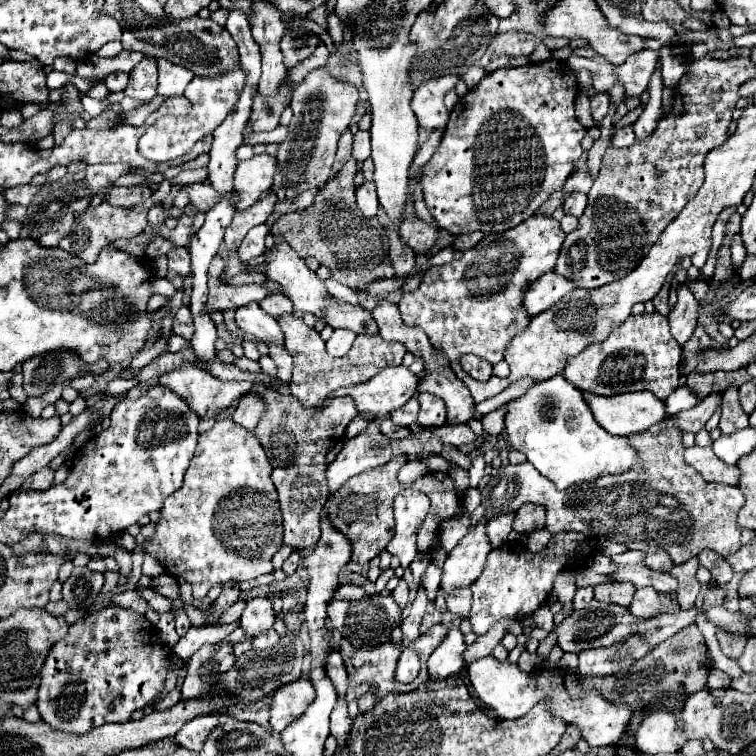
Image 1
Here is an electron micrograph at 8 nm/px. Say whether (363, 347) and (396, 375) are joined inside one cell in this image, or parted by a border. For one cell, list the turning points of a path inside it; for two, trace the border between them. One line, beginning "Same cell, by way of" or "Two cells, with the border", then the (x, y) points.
Two cells, with the border (316, 407), (326, 396), (330, 395), (330, 392), (338, 388), (366, 383), (374, 378), (374, 376), (377, 376), (384, 368), (403, 365)

